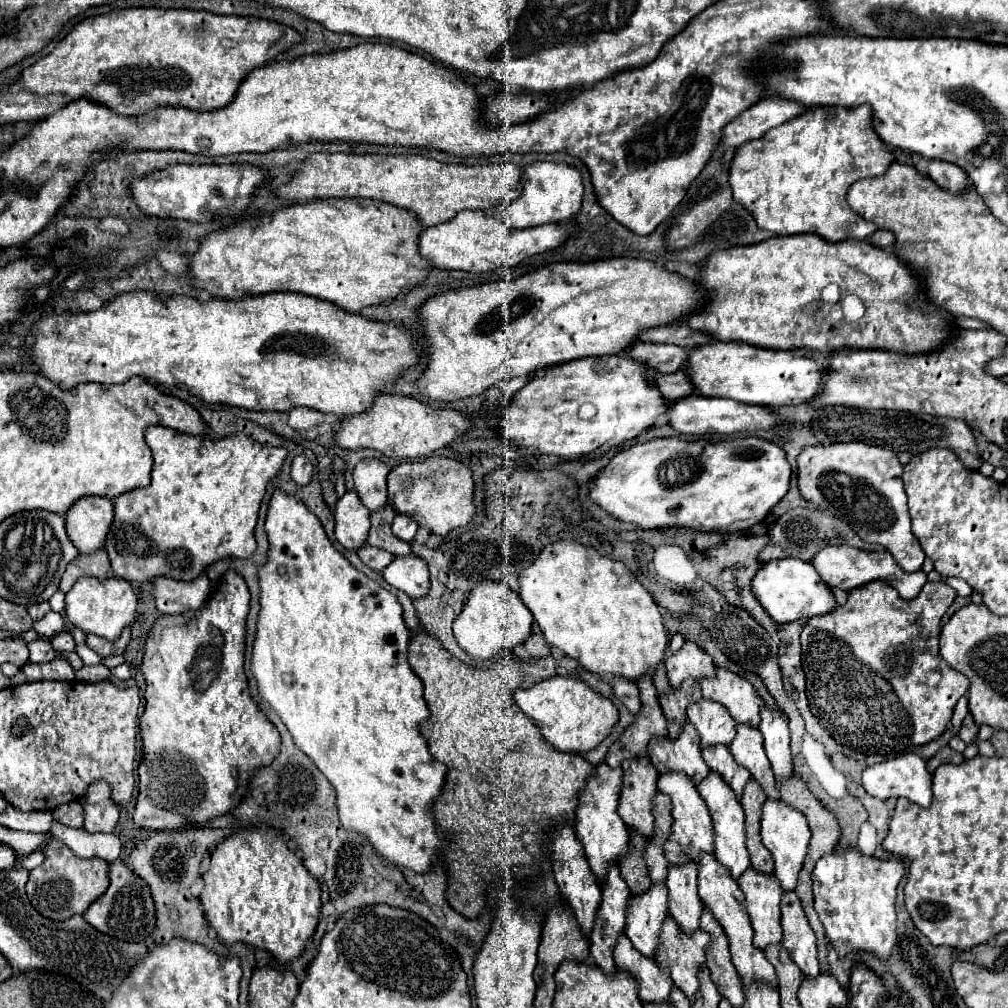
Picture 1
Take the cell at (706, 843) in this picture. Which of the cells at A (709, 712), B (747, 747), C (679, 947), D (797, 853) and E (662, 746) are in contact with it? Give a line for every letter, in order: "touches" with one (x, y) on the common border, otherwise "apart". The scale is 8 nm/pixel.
A: apart
B: apart
C: apart
D: apart
E: touches (682, 773)

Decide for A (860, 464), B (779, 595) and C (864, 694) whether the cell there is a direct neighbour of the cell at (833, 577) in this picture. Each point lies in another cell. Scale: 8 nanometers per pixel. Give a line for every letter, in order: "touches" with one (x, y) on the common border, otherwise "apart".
A: touches (900, 565)
B: touches (819, 575)
C: touches (892, 587)

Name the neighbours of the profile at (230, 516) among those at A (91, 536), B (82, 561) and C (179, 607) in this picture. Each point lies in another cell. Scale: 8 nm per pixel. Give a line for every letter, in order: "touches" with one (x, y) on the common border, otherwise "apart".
A: touches (111, 524)
B: touches (109, 560)
C: touches (177, 579)

